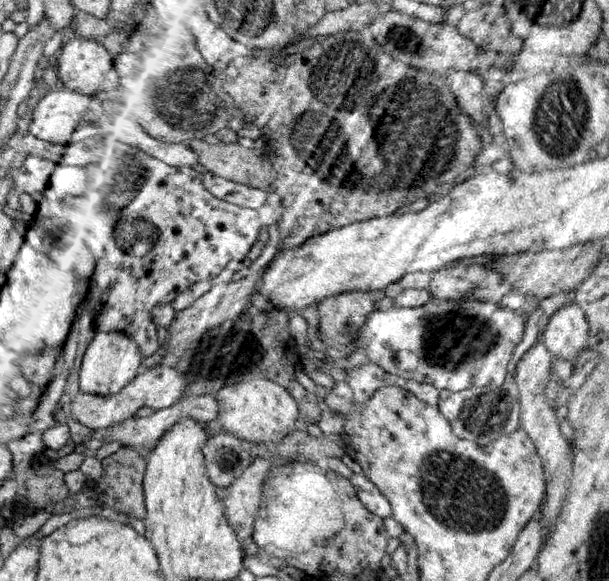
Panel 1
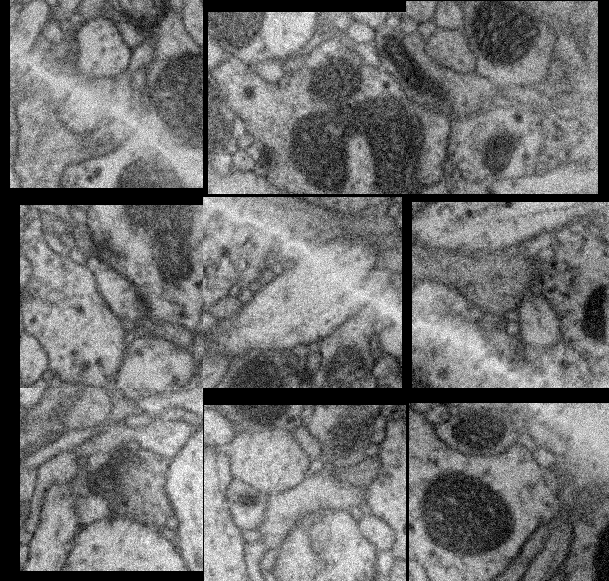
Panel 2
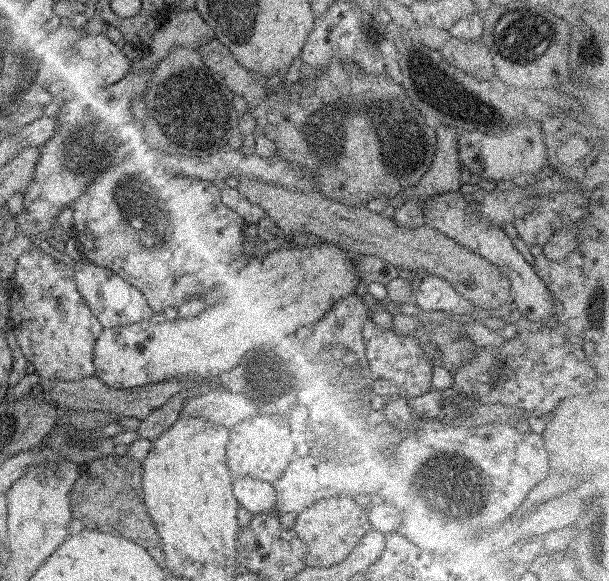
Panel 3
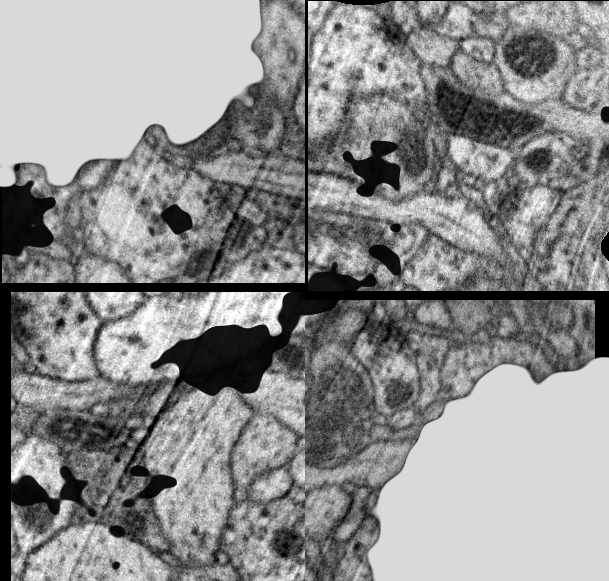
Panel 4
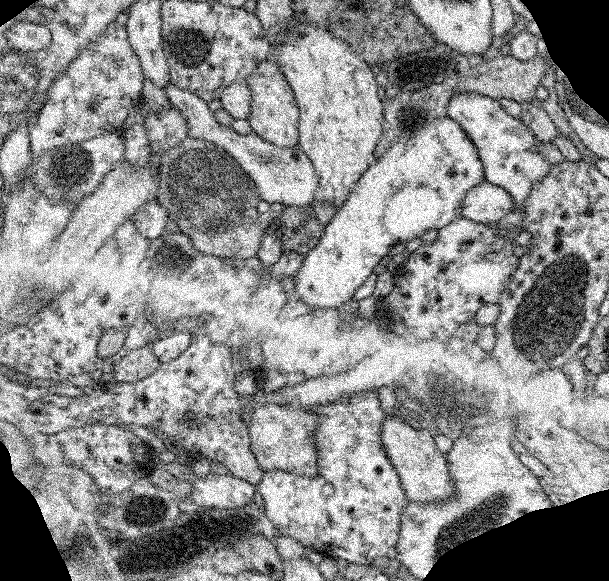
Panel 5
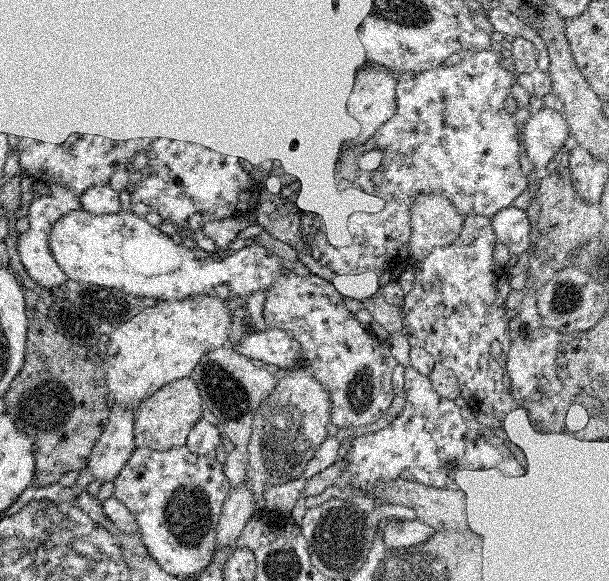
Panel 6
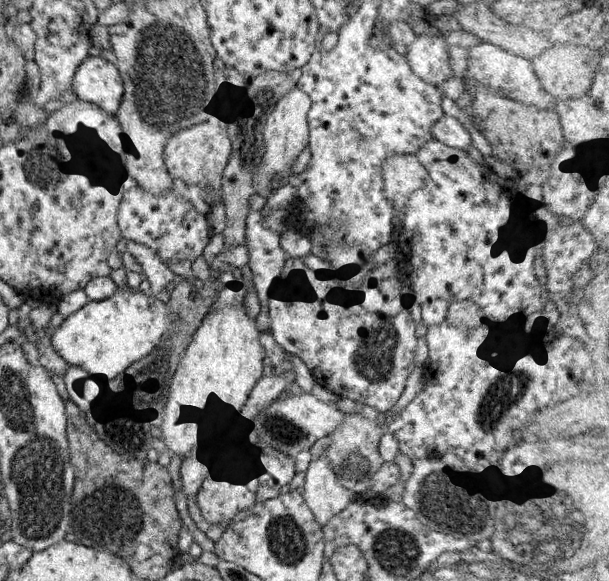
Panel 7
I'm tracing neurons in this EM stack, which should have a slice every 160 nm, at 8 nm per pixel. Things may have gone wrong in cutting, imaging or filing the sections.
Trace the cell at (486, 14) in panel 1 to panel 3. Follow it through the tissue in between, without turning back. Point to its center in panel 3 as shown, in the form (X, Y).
(473, 57)

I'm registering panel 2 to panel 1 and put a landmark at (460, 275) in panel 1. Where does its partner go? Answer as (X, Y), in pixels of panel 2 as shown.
(439, 279)

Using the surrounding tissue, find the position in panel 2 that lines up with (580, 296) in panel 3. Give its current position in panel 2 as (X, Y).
(581, 304)

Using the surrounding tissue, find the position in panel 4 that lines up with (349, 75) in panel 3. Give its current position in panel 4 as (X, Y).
(358, 78)

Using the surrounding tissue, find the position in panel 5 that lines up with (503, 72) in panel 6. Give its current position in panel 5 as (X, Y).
(360, 568)

